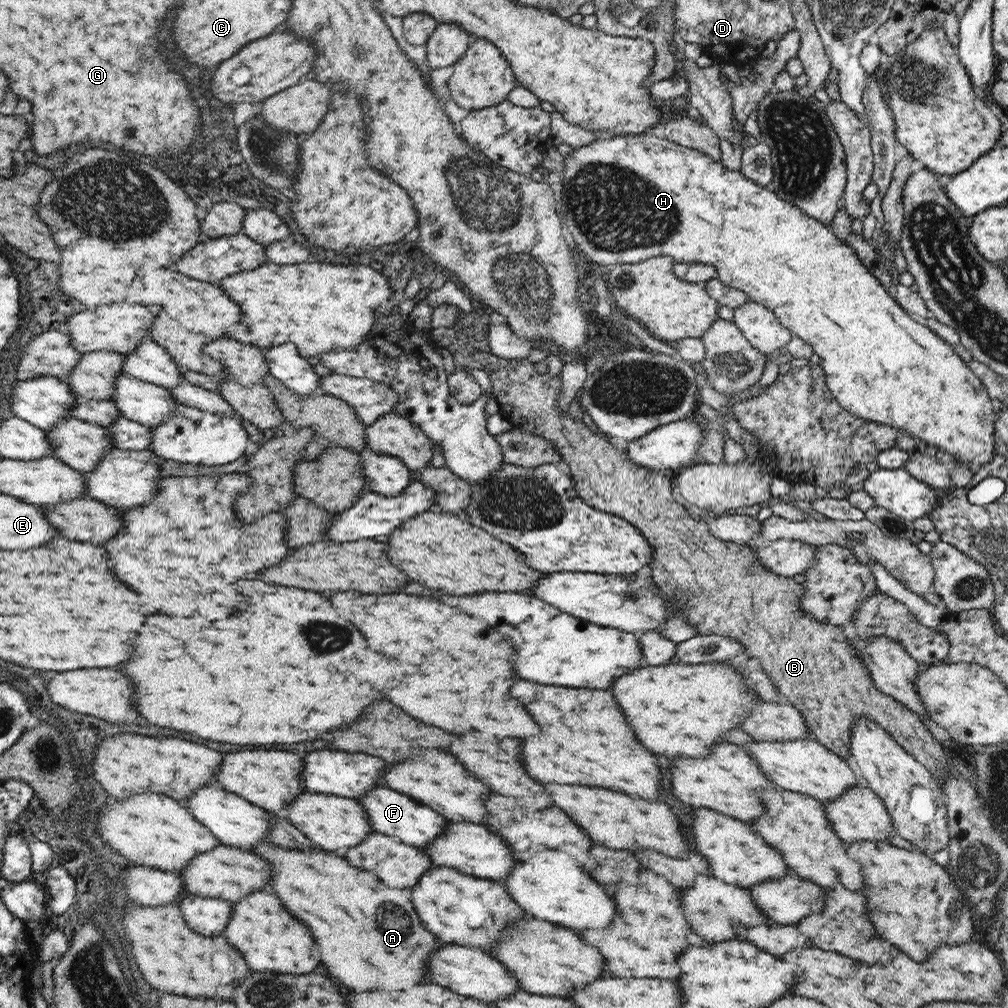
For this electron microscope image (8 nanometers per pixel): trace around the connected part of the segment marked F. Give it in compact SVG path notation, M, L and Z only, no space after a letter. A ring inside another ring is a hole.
M375 786L369 792L365 792L361 798L356 798L365 806L369 816L370 824L374 832L385 834L404 841L407 845L414 845L416 848L427 848L445 832L449 821L442 813L423 805L405 793L396 792L386 786Z

